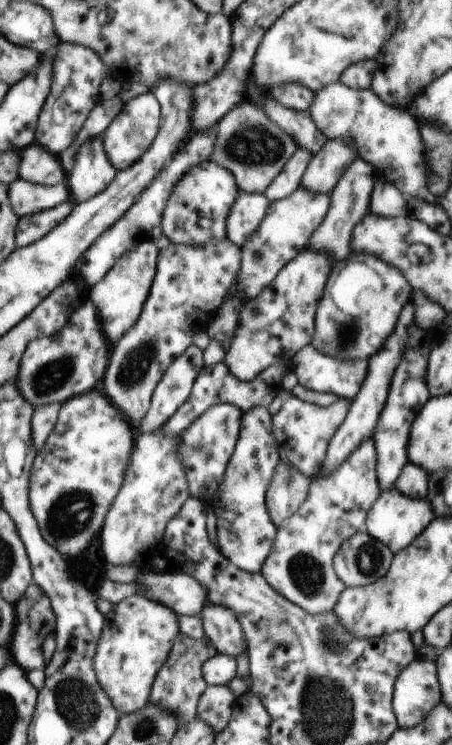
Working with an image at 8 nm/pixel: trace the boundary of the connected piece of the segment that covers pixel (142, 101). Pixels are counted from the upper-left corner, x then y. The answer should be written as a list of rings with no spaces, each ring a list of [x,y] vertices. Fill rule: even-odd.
[[[150,92],[138,95],[123,105],[103,134],[106,136],[105,152],[110,152],[110,160],[114,160],[114,164],[118,164],[118,171],[134,166],[141,156],[152,147],[161,128],[161,120],[160,101]]]

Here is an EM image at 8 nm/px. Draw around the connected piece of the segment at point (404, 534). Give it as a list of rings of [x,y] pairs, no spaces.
[[[398,489],[382,490],[376,502],[370,507],[365,520],[366,534],[383,542],[395,555],[402,548],[406,548],[430,522],[434,520],[434,512],[426,499],[410,498],[403,495]]]

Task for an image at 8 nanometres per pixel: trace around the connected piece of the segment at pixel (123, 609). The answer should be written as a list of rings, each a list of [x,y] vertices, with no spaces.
[[[130,595],[106,614],[104,634],[97,646],[93,665],[102,688],[112,698],[117,711],[127,715],[143,709],[159,668],[169,657],[174,639],[180,633],[178,616],[163,604],[142,595]]]

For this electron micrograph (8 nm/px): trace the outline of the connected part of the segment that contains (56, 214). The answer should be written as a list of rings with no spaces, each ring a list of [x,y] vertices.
[[[68,200],[36,215],[21,217],[17,224],[16,241],[18,247],[25,247],[58,226],[72,212],[74,202]]]

